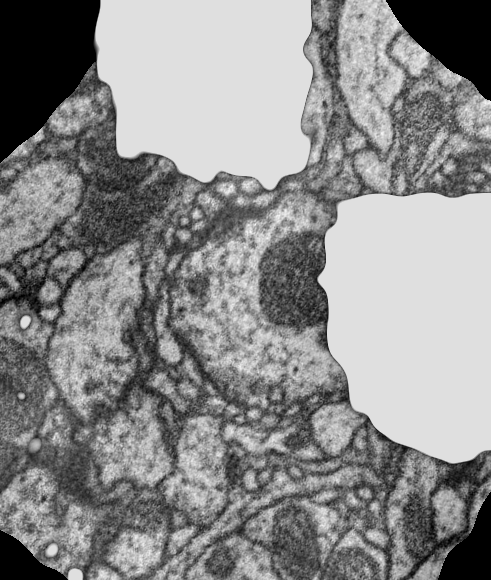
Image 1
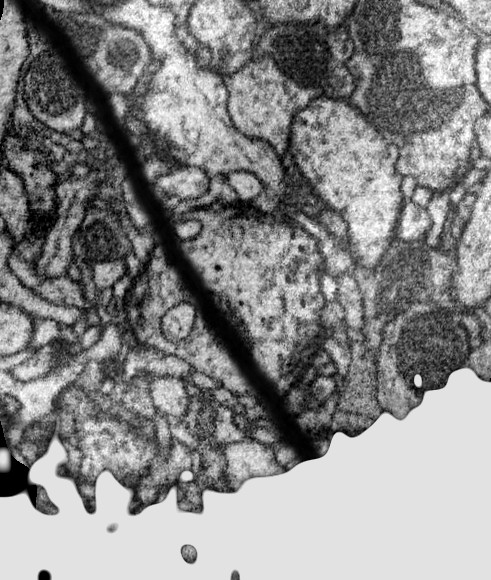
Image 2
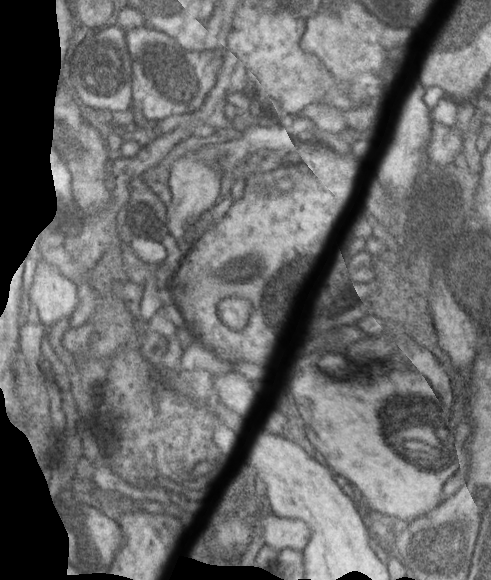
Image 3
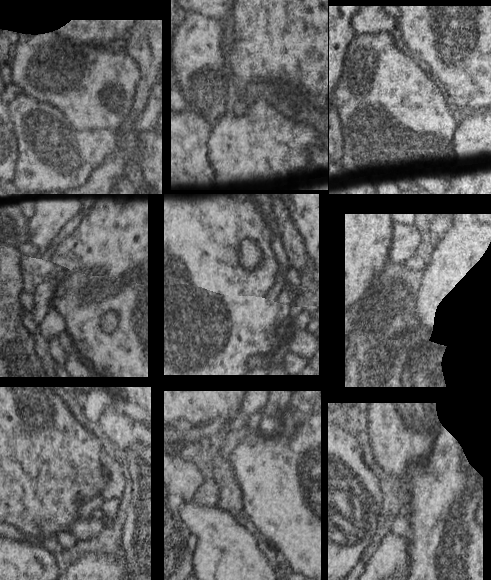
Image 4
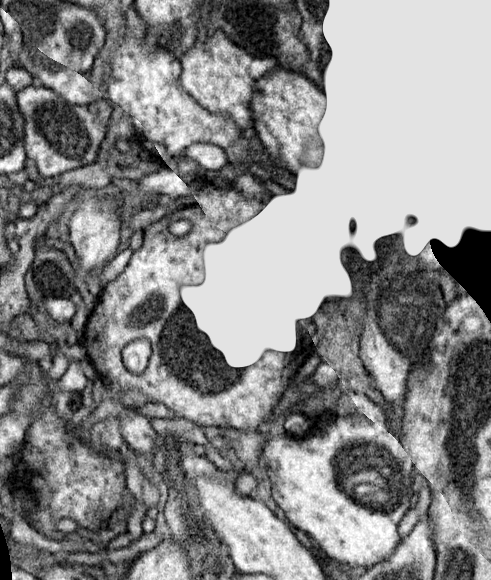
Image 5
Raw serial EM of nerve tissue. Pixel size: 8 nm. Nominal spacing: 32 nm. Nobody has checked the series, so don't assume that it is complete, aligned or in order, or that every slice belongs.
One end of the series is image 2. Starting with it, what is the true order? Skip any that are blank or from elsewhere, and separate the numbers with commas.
2, 5, 3, 1, 4

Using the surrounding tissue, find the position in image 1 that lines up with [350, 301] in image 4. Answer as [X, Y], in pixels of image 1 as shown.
[139, 237]

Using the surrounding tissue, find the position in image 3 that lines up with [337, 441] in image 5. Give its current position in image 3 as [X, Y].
[390, 395]

